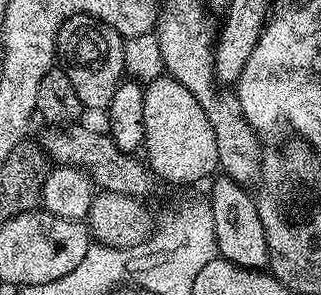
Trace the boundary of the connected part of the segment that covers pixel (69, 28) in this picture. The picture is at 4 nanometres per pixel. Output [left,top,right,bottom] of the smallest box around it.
[56,16,126,109]

